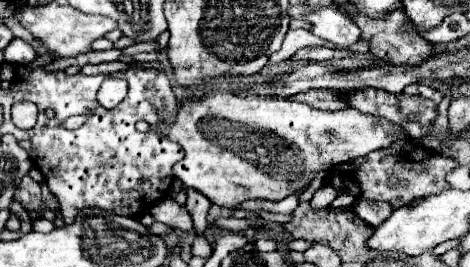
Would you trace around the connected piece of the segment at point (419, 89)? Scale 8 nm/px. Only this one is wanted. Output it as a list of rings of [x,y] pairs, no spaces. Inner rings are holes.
[[[412,83],[408,85],[404,89],[404,93],[416,94],[416,96],[422,96],[422,98],[430,98],[430,100],[434,100],[436,104],[442,100],[442,94],[438,94],[436,90],[432,90],[430,86],[422,83]]]

